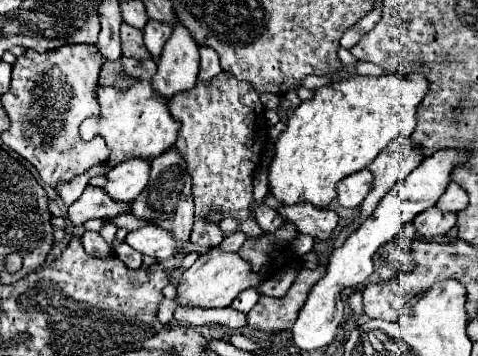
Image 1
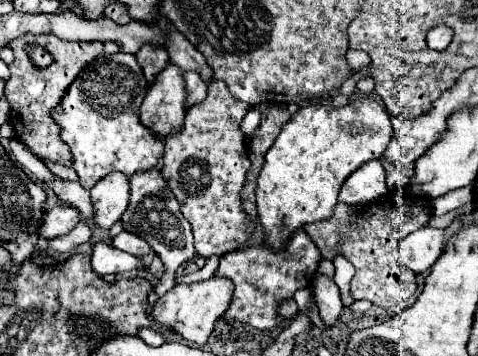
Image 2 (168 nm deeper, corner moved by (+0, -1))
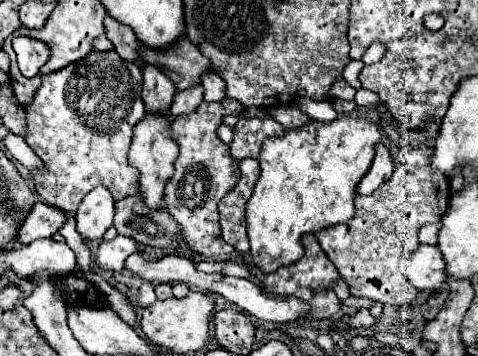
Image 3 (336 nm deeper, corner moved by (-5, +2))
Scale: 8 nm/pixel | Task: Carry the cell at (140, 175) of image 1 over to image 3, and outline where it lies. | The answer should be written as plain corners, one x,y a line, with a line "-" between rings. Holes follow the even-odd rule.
96,187
90,191
76,211
76,231
84,241
102,239
108,227
112,227
114,199
106,187

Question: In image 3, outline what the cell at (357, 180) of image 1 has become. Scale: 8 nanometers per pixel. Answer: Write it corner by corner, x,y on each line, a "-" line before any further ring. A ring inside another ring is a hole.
376,143
376,155
374,155
372,167
358,183
358,193
360,195
374,193
386,179
390,179
392,171
394,171
394,161
390,157
390,151
382,143

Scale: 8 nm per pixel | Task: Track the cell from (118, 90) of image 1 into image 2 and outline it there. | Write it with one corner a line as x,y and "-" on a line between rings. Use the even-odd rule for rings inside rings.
125,52
113,56
101,54
89,66
85,66
83,74
77,76
73,86
69,88
69,94
65,94
61,106
57,106
53,116
61,126
61,138
73,150
73,170
79,174
81,186
91,188
95,186
95,182
99,182
101,178
105,178
109,172
115,170
131,176
137,170
147,170
159,164
159,160
163,158
165,144
161,142
161,138
157,138
153,130
143,126
139,118
139,106
145,98
145,92
147,92
147,80
135,54
125,54

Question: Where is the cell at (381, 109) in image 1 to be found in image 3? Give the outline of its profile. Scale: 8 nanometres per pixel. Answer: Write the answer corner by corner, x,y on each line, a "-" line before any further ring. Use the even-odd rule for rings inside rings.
340,117
330,123
314,121
302,127
302,131
286,131
284,137
264,139
260,149
260,179
256,181
254,195
246,205
246,231
250,239
252,263
262,273
274,273
278,267
286,267
302,259
304,245
302,235
316,233
320,229
338,225
356,215
354,197
356,185
368,173
374,157
374,145
380,141
380,131
364,117

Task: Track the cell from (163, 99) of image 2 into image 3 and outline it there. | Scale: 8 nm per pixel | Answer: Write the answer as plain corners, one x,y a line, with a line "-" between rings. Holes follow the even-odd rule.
146,115
136,127
134,127
134,137
132,137
132,147
128,153
128,163
140,171
140,187
138,195
142,203
154,211
164,209
162,197
164,197
164,185
166,181
174,175
174,161
178,157
178,145
174,139
170,139
170,117
158,119
156,115

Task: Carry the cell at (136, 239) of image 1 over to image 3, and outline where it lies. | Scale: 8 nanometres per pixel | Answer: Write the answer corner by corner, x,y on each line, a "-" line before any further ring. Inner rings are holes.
118,235
112,241
102,241
96,257
94,257
94,265
104,269
104,271
120,271
124,267
124,261
128,255
136,253
138,245
134,239

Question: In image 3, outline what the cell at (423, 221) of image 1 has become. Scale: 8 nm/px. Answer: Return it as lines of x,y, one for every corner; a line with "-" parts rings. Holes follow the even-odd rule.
420,245
414,255
410,255
406,265
406,277
410,283
426,293
436,293
446,281
446,263
438,247

